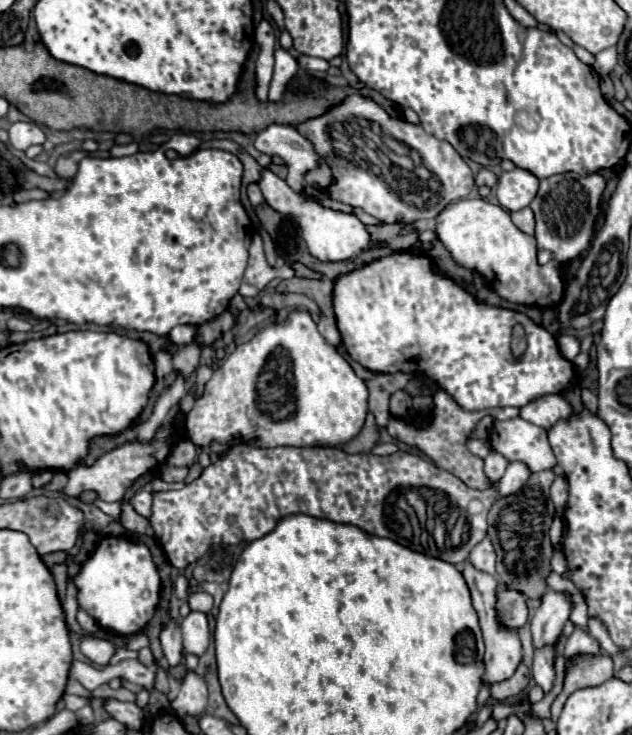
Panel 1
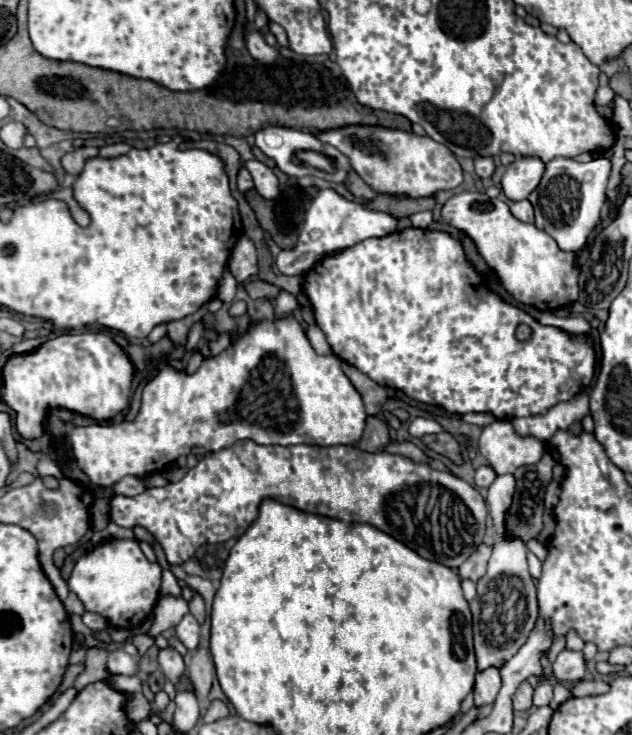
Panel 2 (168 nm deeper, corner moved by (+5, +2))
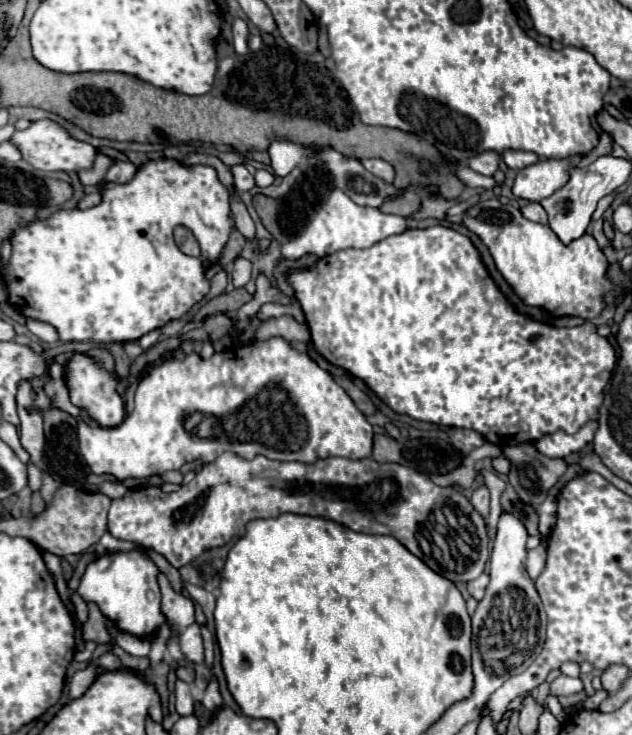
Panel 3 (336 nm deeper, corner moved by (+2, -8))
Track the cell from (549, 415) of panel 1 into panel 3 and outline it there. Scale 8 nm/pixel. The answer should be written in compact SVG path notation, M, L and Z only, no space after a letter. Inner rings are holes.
M589 421L585 423L577 433L569 435L565 431L555 431L549 435L539 437L537 441L533 441L533 447L543 453L543 455L551 455L551 457L567 457L573 451L581 451L585 449L595 435L597 429L597 421Z

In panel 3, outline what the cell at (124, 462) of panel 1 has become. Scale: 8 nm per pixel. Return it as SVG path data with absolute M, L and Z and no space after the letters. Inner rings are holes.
M271 337L265 341L253 341L251 345L243 345L243 347L233 347L221 353L215 353L211 359L201 359L197 355L187 355L183 361L177 359L167 359L159 365L155 365L137 385L135 391L135 409L131 415L125 417L125 421L117 427L89 427L87 423L79 421L79 429L77 429L77 439L79 439L79 453L85 459L85 463L89 465L89 469L95 475L113 475L117 481L125 481L125 479L143 479L143 477L151 477L151 475L163 475L167 471L175 471L181 469L181 465L193 461L193 459L201 459L203 463L211 463L215 461L221 453L225 451L233 451L237 455L241 455L243 459L253 459L257 455L265 455L267 459L277 459L277 461L303 461L303 463L313 463L317 459L325 459L325 457L347 457L347 459L363 459L371 455L371 445L373 445L373 427L369 425L369 421L365 419L365 415L355 407L353 399L343 391L343 387L339 387L335 383L335 379L331 377L329 371L321 369L307 353L297 351L295 347L291 347L289 341L285 341L283 337Z

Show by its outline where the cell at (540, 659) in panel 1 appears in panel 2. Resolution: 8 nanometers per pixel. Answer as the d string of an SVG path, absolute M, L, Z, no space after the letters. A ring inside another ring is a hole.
M542 679L538 683L538 687L534 689L534 705L536 707L542 707L542 705L548 705L552 699L552 685L548 683L548 679Z

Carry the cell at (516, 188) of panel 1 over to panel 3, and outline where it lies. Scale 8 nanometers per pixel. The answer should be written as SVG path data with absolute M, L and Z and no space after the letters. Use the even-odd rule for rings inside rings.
M581 157L571 159L545 159L543 163L529 165L521 171L517 171L515 183L513 183L513 195L517 199L527 201L541 201L547 195L555 193L563 183L567 183L569 167L577 165Z

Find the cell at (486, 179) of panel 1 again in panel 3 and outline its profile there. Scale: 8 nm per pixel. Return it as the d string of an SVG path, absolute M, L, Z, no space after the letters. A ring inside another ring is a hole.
M487 151L487 153L483 153L483 155L475 155L475 157L467 159L467 165L469 165L473 171L481 173L481 175L493 177L495 171L499 169L499 155L493 153L493 151Z

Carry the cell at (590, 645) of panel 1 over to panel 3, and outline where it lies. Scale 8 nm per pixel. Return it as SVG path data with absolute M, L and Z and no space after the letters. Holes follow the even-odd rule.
M559 675L553 683L551 683L551 693L555 697L565 697L565 695L575 695L583 691L583 681L579 677L567 677L567 675Z

